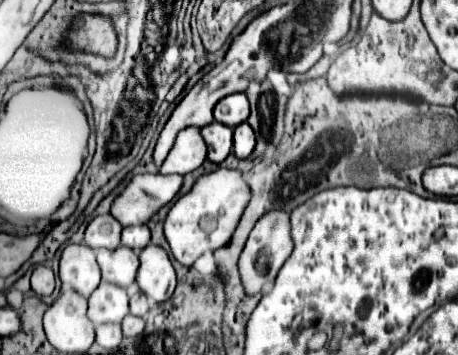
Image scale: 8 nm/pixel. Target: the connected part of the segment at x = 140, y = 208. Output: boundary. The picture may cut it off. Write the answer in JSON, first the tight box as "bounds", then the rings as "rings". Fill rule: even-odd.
{"bounds":[112,174,184,226],"rings":[[[138,174],[114,200],[112,216],[118,218],[122,226],[146,224],[158,208],[180,192],[182,182],[184,178],[180,174]]]}

